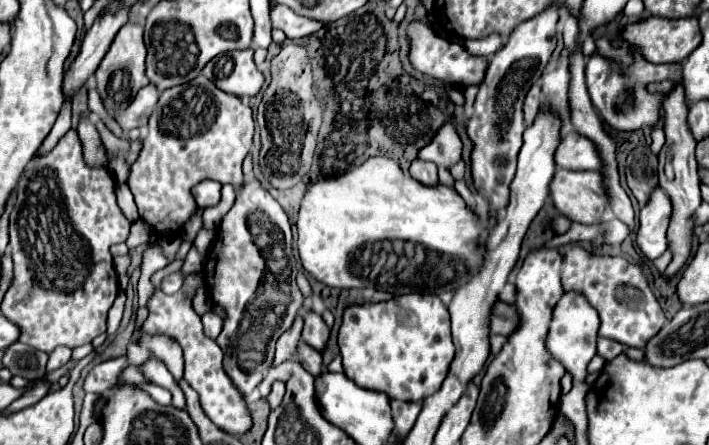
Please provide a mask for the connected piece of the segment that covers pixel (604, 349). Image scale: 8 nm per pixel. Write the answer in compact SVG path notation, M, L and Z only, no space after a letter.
M598 337L598 345L596 345L596 355L600 355L604 361L612 361L614 357L618 357L624 351L624 345L620 345L618 341L608 341Z

